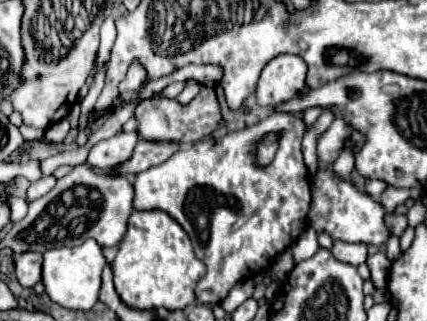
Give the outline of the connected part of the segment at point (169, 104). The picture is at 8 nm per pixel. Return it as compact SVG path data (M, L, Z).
M204 86L200 90L200 94L188 106L180 106L176 100L152 96L138 104L136 116L140 120L140 128L138 128L140 138L144 138L144 140L176 140L180 144L194 144L194 142L202 140L204 136L208 136L210 132L214 132L222 124L220 106L218 106L216 92L212 86Z

